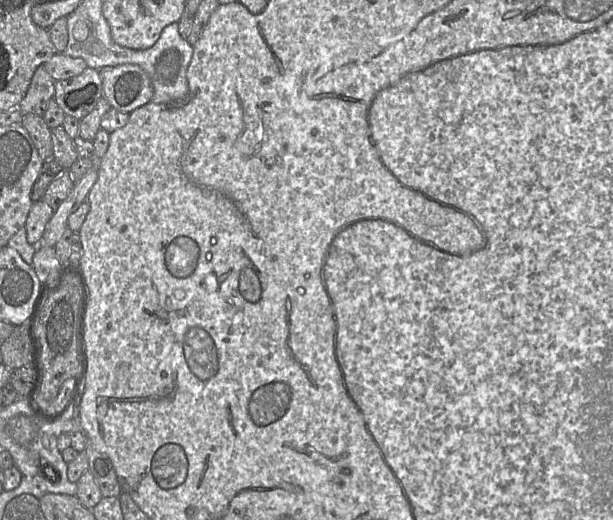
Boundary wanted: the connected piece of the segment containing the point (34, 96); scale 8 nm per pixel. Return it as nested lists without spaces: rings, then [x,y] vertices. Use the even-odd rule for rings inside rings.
[[[44,64],[40,65],[31,80],[26,95],[19,104],[22,114],[43,116],[49,101],[54,98],[55,80],[46,71]]]

